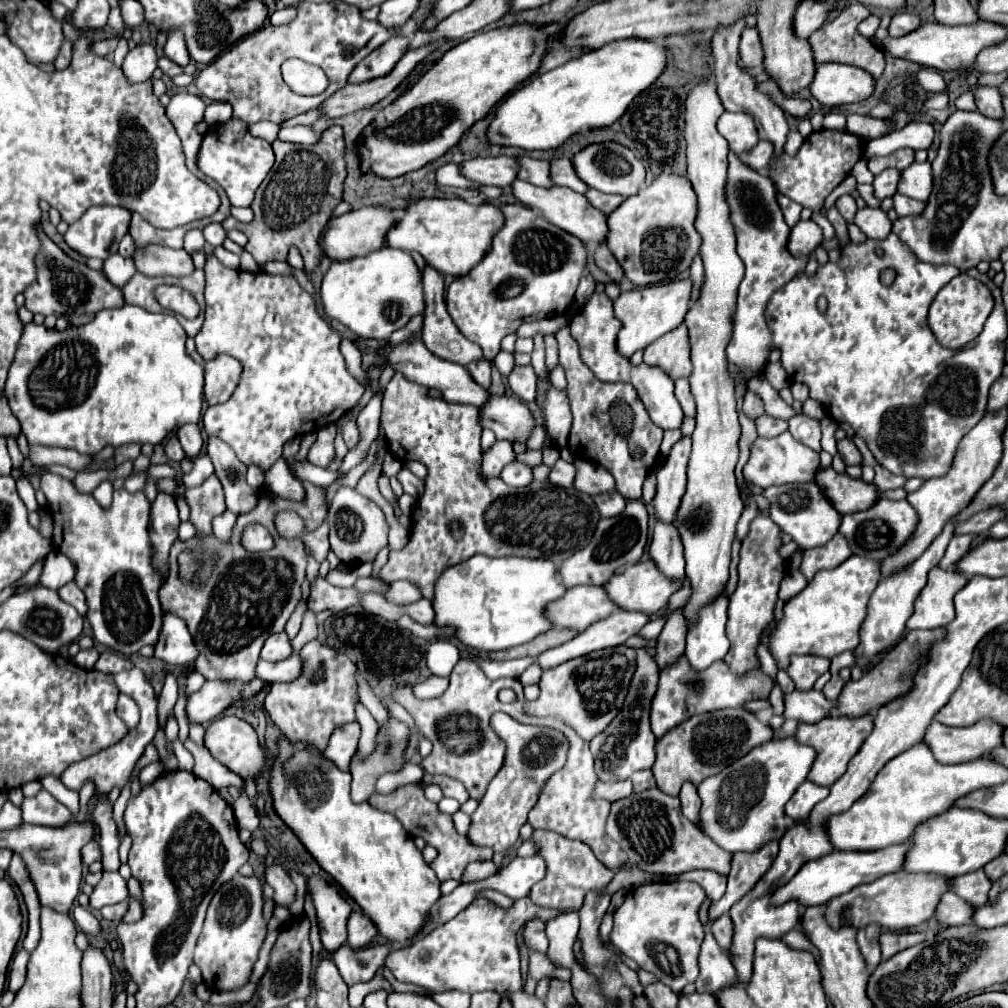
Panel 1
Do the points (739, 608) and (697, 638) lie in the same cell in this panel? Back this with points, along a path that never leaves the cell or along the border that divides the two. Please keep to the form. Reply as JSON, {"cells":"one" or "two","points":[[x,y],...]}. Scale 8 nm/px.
{"cells":"two","points":[[723,660],[724,656],[726,656],[730,649],[730,641],[728,640],[728,637],[725,633],[729,597]]}

